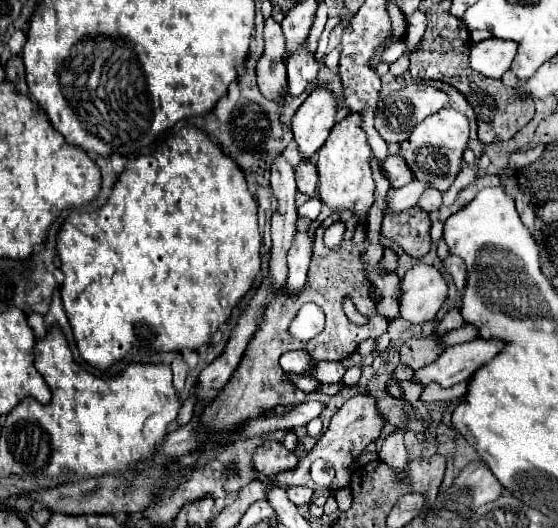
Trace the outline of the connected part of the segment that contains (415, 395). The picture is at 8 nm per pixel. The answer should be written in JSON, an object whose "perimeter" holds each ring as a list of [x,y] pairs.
{"perimeter":[[[405,380],[401,382],[401,398],[411,405],[416,404],[419,401],[419,397],[424,388],[413,383],[411,380]]]}

